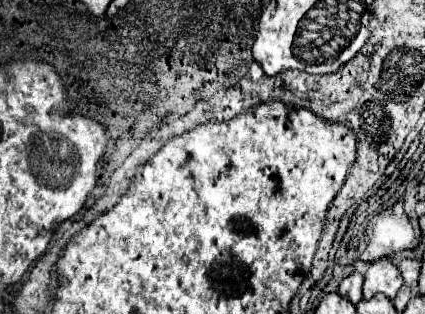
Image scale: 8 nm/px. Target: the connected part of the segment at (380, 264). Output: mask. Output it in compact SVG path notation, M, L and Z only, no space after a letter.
M381 258L377 262L373 262L369 266L369 270L365 272L365 284L363 284L363 298L373 298L375 294L385 294L387 298L395 298L399 288L403 286L403 276L397 270L397 266L387 260Z

